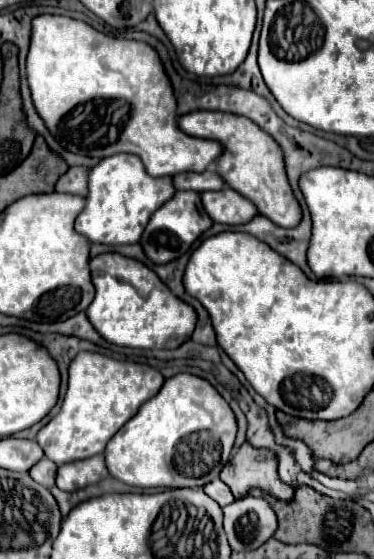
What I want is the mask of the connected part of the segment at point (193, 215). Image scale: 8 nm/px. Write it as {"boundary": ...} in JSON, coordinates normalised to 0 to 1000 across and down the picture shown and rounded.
{"boundary":[[[473,343],[452,361],[441,361],[398,394],[372,436],[388,458],[409,472],[447,472],[511,444],[511,436],[564,404],[548,376],[537,376],[537,351],[527,343]]]}

